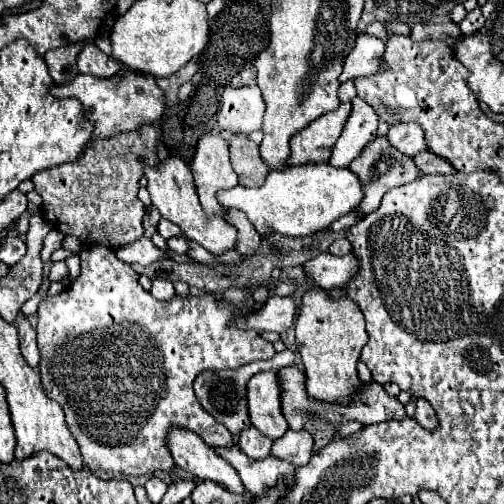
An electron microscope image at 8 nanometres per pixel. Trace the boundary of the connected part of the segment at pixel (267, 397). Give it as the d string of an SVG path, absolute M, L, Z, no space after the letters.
M274 370L260 372L248 382L248 406L250 420L264 436L276 440L288 430L288 422L280 406L282 388Z

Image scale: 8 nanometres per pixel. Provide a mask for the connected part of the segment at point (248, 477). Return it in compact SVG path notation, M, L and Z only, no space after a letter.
M216 448L216 452L228 460L236 472L240 474L244 486L254 494L254 496L266 496L280 478L284 478L284 488L280 492L280 498L286 498L288 490L294 484L296 478L296 468L288 464L286 460L276 460L274 456L268 456L264 460L248 460L238 448Z

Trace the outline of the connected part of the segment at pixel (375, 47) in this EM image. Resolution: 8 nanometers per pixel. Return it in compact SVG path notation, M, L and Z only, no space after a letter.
M360 34L356 38L354 48L348 52L348 56L344 60L344 70L340 74L340 82L374 74L380 66L382 54L384 54L382 40L378 40L374 36Z

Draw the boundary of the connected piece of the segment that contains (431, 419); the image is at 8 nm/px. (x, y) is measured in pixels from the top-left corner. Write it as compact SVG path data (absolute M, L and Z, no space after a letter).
M418 398L416 400L416 414L414 414L414 420L422 426L422 428L426 428L426 430L432 430L432 428L436 428L436 424L438 424L438 420L436 420L436 412L434 412L434 408L430 406L430 402L426 402L424 398Z

